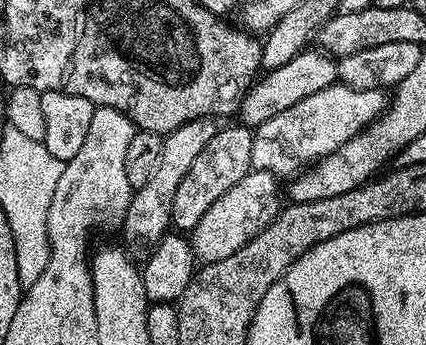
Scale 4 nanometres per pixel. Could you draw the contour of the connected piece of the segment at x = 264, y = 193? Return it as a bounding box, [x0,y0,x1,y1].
[189,169,284,263]

